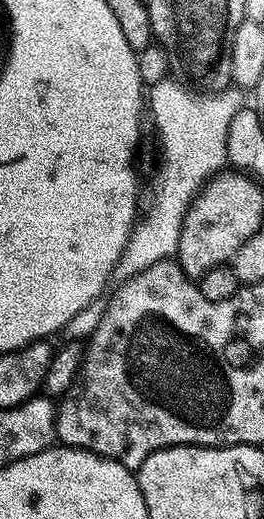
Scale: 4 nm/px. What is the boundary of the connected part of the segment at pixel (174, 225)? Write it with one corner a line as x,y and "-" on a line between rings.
165,78
159,80
156,84
151,85
146,92
146,104
152,107
152,120
156,123
156,132
160,135
160,170
156,174
156,189
152,192
152,206
148,210
148,214
143,215
142,221
137,223
133,227
130,238
126,242
126,246
122,250
122,258
118,258
118,262
114,266
112,271
111,283
119,286
127,282
132,276
137,276
146,270
150,266
157,264
162,260
166,260
176,255
176,247
178,246
178,238
180,237
180,231
182,230
182,222
184,221
184,215
188,212
188,207
192,205
192,198
212,179
213,176
217,175
225,167
226,164
226,130
230,126
230,118
234,118
236,109
238,107
237,101
231,100
231,95
228,94
197,94
195,91
189,90
185,85
177,82
172,78

